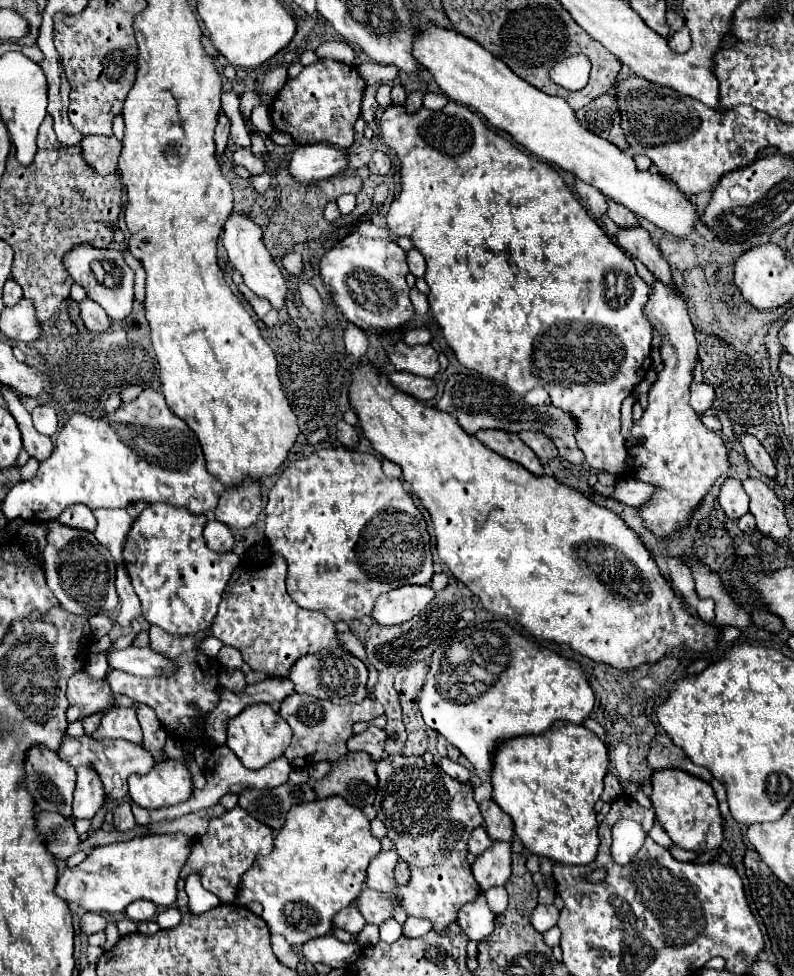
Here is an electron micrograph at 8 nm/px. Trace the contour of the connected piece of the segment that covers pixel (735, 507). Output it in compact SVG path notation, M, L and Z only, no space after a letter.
M728 477L722 483L718 503L730 519L740 519L744 513L748 513L748 495L744 493L742 483L734 477Z

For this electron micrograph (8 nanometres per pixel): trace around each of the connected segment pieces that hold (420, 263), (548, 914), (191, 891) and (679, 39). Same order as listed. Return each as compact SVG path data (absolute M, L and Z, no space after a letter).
M410 249L406 253L406 261L408 261L408 267L410 267L410 273L416 275L416 277L422 277L424 271L426 271L426 263L424 263L424 257L418 253L418 249Z
M538 905L532 913L532 927L540 933L544 933L546 929L554 927L558 923L560 917L560 909L556 905Z
M190 875L190 877L186 879L186 893L188 893L188 897L190 897L188 909L190 909L192 913L208 911L208 909L212 909L214 905L220 903L220 899L218 899L214 893L210 893L210 891L206 891L206 889L202 887L198 875Z
M682 27L678 29L670 39L668 39L668 45L672 51L676 53L686 53L690 49L690 31L688 27Z

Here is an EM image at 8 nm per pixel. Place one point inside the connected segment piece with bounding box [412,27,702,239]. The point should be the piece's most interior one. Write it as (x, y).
(544, 124)

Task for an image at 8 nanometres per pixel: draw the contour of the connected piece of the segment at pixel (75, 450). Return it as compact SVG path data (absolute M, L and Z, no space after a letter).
M144 389L138 399L128 405L122 405L110 417L92 419L88 415L72 415L70 421L58 431L54 453L44 463L40 463L38 473L30 481L16 483L12 491L8 491L2 503L2 513L8 519L52 521L68 505L74 503L84 503L90 509L100 509L128 507L130 503L138 501L146 501L148 505L168 503L174 507L184 507L190 513L208 513L214 511L222 491L224 485L206 471L204 455L192 429L168 409L160 391Z

